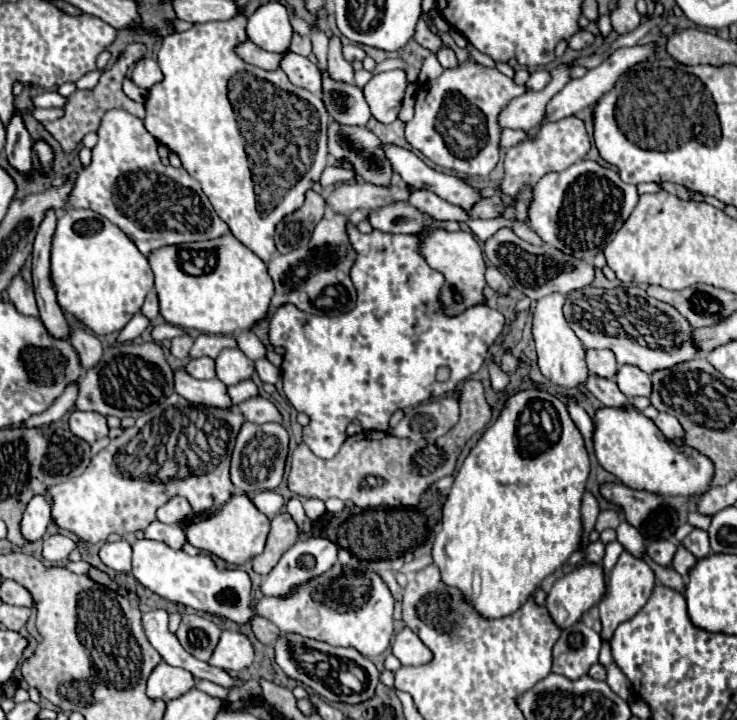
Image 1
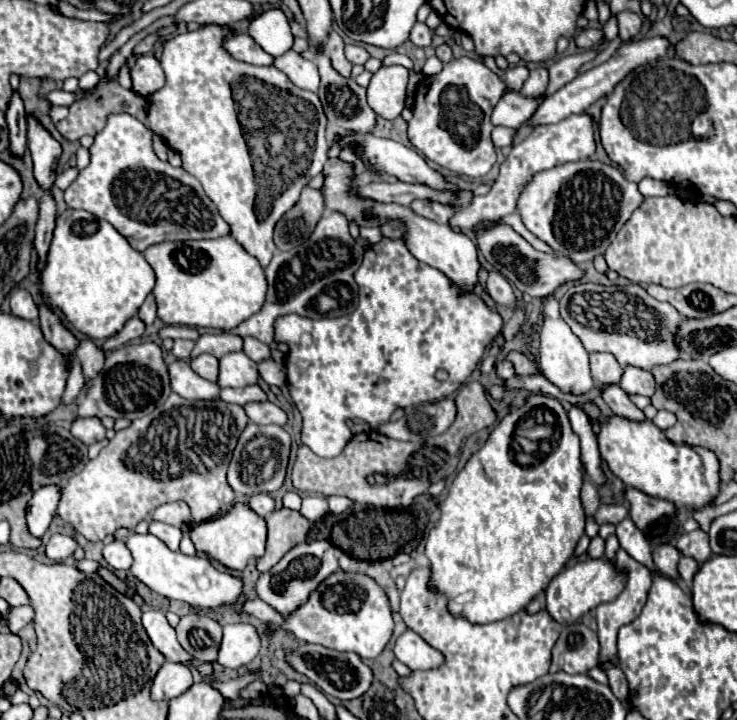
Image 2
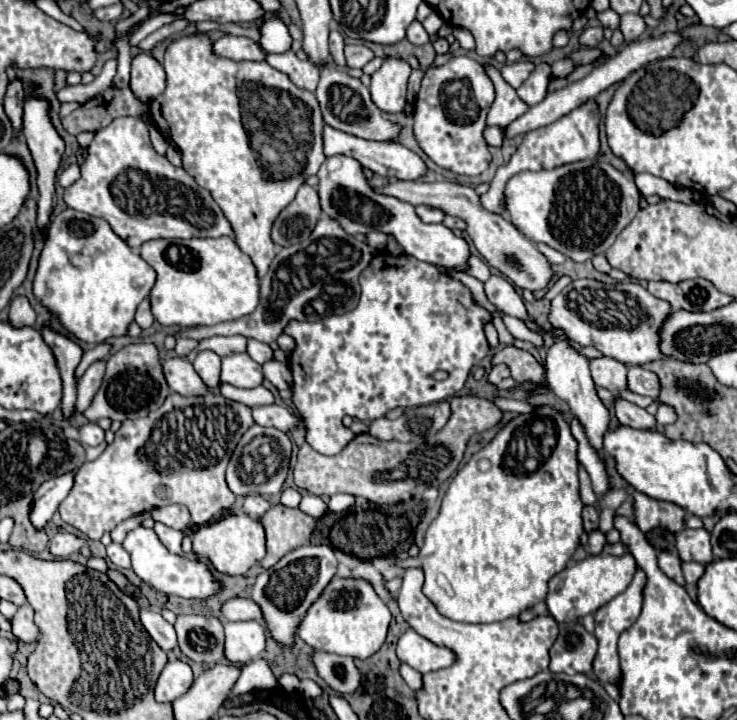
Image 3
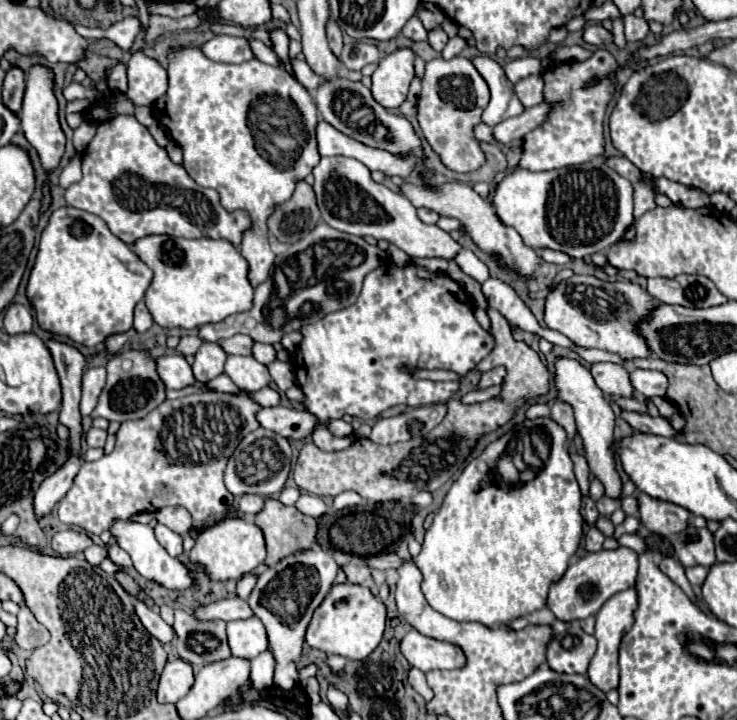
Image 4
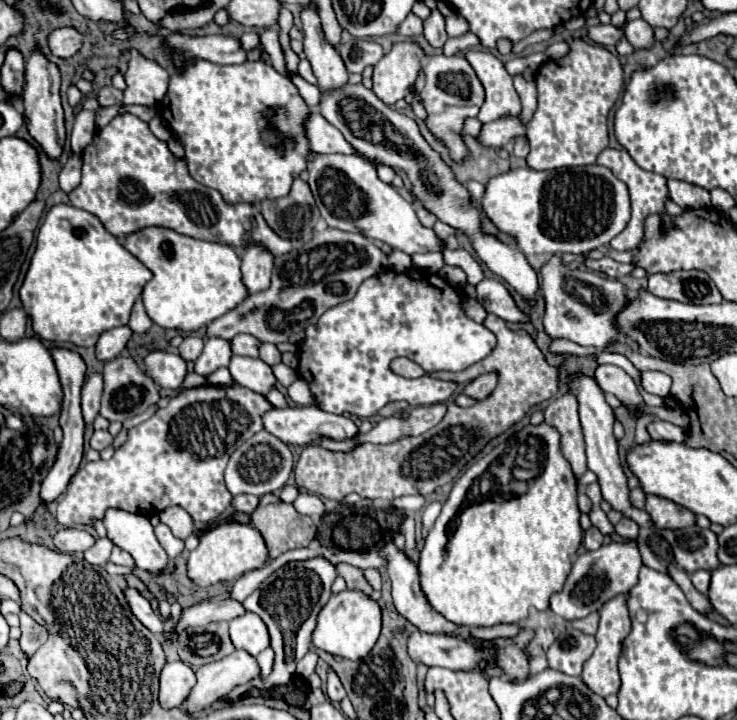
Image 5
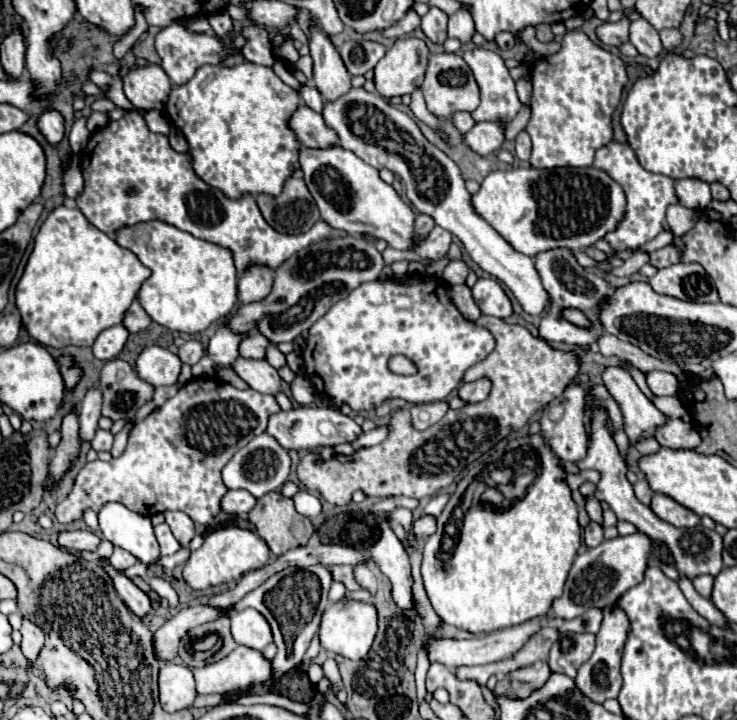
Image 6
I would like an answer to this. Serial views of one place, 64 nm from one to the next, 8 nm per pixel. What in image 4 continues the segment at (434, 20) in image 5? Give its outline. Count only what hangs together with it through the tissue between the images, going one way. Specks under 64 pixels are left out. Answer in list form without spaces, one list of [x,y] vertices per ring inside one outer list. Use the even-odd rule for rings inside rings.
[[[440,26],[434,28],[434,30],[428,30],[428,44],[430,44],[434,50],[442,52],[442,48],[446,46],[446,42],[448,42],[448,36],[446,36],[446,32],[444,32]]]

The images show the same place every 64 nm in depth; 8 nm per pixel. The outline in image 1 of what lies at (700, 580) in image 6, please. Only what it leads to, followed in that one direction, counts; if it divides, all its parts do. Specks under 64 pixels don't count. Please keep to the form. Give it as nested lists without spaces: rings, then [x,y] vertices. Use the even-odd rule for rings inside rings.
[[[678,546],[678,552],[676,552],[674,560],[672,560],[672,568],[674,568],[680,576],[688,578],[688,572],[690,572],[690,568],[692,568],[694,564],[696,564],[696,556],[692,556],[686,548]]]

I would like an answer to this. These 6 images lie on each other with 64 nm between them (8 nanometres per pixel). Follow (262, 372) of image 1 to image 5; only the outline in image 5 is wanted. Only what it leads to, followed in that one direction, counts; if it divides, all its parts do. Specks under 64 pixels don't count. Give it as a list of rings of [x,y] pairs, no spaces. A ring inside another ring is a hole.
[[[280,364],[280,366],[274,366],[272,368],[274,370],[274,374],[278,376],[278,382],[282,384],[282,386],[290,386],[294,380],[296,380],[296,372],[292,370],[292,368],[288,368],[286,364]]]

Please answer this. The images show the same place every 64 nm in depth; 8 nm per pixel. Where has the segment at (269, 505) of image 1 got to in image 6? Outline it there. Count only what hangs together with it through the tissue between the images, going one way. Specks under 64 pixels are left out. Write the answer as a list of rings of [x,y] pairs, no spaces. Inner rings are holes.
[[[228,490],[220,500],[222,512],[234,514],[234,516],[250,512],[254,508],[254,504],[256,504],[256,498],[246,490]]]

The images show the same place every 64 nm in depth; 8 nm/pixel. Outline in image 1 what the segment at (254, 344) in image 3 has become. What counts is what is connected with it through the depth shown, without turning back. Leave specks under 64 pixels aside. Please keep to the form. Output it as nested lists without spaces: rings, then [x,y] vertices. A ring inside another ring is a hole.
[[[244,330],[244,332],[240,332],[240,334],[236,336],[236,340],[238,340],[238,348],[240,348],[250,360],[260,360],[260,358],[266,356],[266,348],[264,348],[264,344],[260,342],[260,338],[258,338],[254,332]]]

